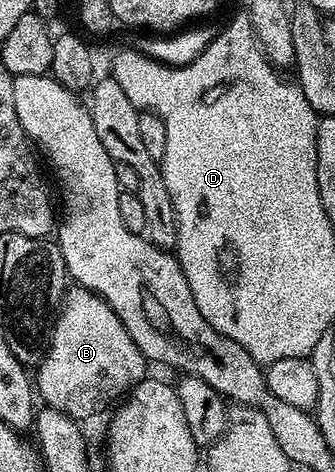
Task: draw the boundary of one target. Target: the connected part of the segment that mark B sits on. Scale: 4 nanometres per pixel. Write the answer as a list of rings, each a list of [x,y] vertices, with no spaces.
[[[72,287],[64,294],[63,302],[48,339],[48,354],[34,373],[34,389],[39,400],[47,408],[57,409],[74,420],[84,423],[87,417],[100,413],[111,401],[119,402],[139,381],[145,380],[146,358],[130,339],[130,331],[122,327],[122,319],[96,293],[88,289]]]

